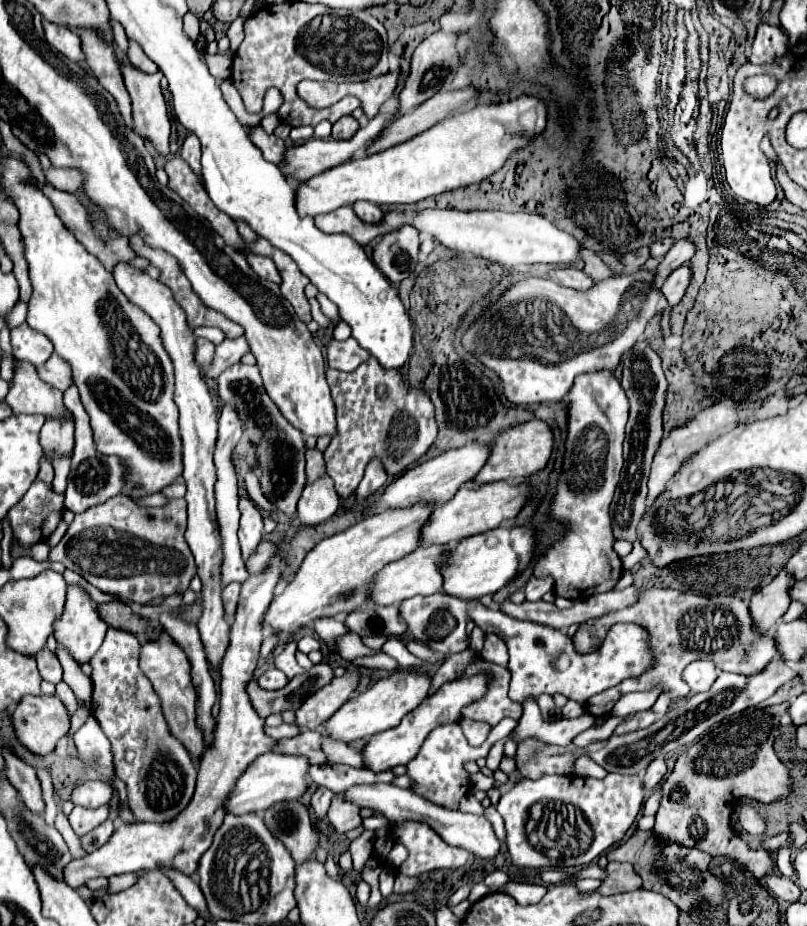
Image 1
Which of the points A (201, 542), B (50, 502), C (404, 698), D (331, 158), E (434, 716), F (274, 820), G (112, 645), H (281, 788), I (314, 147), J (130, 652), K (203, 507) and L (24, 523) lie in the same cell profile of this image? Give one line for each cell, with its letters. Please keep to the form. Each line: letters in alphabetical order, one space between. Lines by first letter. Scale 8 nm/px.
A K
B L
C
D I
E
F
G J
H

